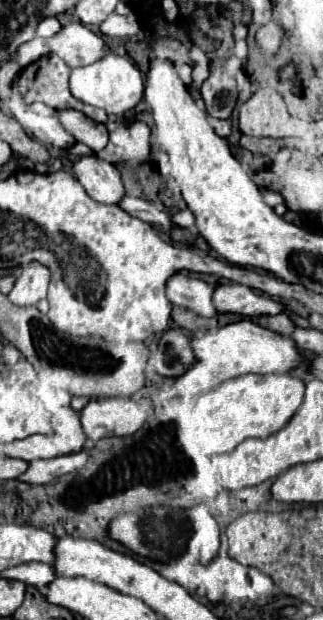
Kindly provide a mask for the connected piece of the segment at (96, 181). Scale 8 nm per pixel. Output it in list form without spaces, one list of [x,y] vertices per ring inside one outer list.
[[[81,157],[73,165],[73,173],[89,197],[103,205],[119,203],[119,199],[125,195],[117,167],[99,157]]]

